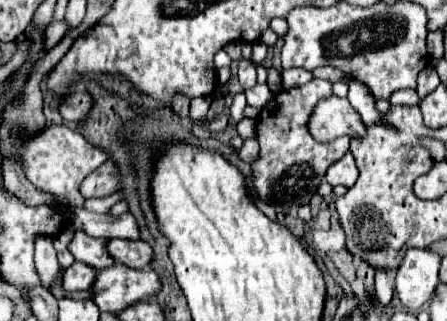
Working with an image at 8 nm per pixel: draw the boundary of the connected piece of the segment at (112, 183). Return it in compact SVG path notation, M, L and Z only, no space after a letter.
M106 161L98 171L90 173L82 185L80 185L80 193L88 199L88 197L104 197L104 195L110 195L114 191L120 189L120 181L122 181L122 175L120 175L120 169L116 163L112 161Z

